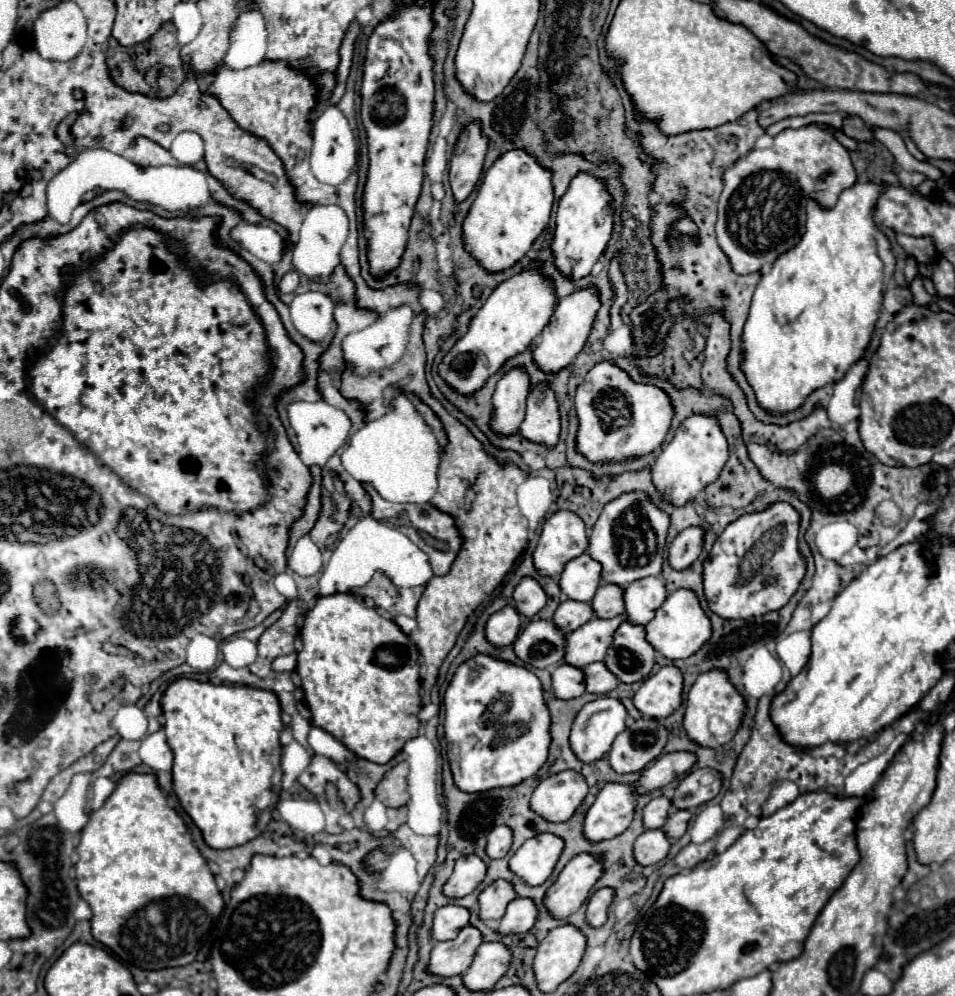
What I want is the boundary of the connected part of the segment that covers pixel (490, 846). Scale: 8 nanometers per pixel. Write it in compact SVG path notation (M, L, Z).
M496 826L486 836L488 858L504 858L512 846L512 830L506 826Z

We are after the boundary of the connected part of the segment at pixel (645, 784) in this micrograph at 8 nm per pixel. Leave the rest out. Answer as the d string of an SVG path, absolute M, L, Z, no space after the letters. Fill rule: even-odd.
M670 752L660 756L640 774L638 782L632 786L634 796L650 794L658 788L664 788L676 776L680 776L682 772L688 772L694 762L696 762L696 756L690 752Z

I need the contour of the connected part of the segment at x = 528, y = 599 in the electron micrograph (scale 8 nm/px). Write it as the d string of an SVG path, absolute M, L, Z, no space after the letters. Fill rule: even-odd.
M522 578L522 582L514 588L512 598L518 614L522 616L534 616L546 606L546 592L534 578Z

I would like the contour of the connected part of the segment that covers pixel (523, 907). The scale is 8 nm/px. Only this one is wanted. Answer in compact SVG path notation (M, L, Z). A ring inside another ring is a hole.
M516 898L508 904L506 914L502 916L496 932L506 936L506 934L524 934L528 932L534 922L536 922L536 906L530 898Z

